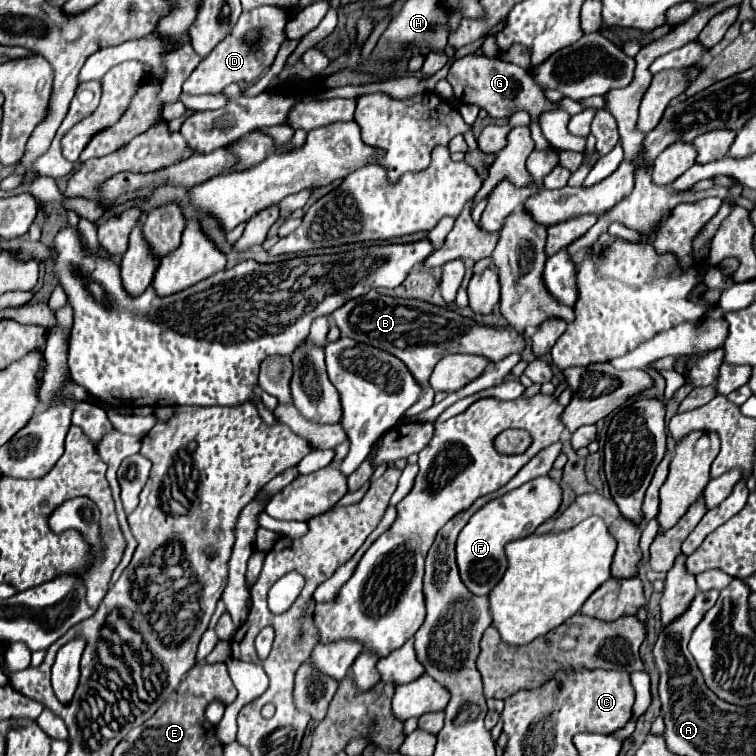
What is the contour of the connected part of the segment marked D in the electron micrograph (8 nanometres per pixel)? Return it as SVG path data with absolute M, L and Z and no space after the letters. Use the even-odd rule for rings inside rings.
M260 6L260 8L254 8L250 12L242 12L236 26L234 26L234 30L230 32L230 36L226 40L222 40L220 46L214 48L214 52L198 64L198 68L184 82L182 92L190 94L190 96L218 94L226 86L230 86L232 82L248 82L248 84L252 84L266 68L270 68L274 64L276 54L278 54L282 42L286 40L284 28L286 28L288 20L290 20L288 10L278 8L278 6ZM254 28L260 30L258 40L246 42L244 36Z

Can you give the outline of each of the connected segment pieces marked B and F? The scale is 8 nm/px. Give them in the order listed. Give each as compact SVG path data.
M370 290L362 298L354 298L346 302L330 318L340 328L342 336L354 338L356 342L370 344L374 348L380 348L398 356L408 366L408 370L414 372L414 378L418 378L422 386L428 384L428 378L434 366L438 364L438 360L450 352L476 354L476 356L488 358L490 362L498 362L512 352L520 352L526 344L524 332L514 334L512 328L504 328L504 330L486 328L460 316L454 310L446 310L422 300L384 296L384 294L378 294L376 290Z
M538 476L516 490L510 490L504 496L490 500L488 504L482 506L482 510L476 510L468 520L468 524L462 528L456 542L456 562L464 586L472 594L486 596L506 572L504 546L512 540L530 536L544 520L548 520L558 510L560 502L562 502L560 486L548 476Z

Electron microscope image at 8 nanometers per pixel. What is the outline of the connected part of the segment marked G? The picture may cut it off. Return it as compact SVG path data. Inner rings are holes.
M468 54L468 56L462 56L462 58L454 60L454 64L448 70L446 80L454 88L454 98L458 102L476 104L476 106L484 108L492 118L508 118L508 116L512 116L518 110L530 112L532 123L530 123L529 128L531 137L534 140L535 149L556 152L559 158L559 165L571 172L575 172L579 168L583 160L583 154L553 148L541 132L538 124L538 114L546 112L546 110L566 110L568 114L576 114L576 112L584 110L582 104L578 104L578 102L574 102L570 98L562 98L560 102L550 102L546 98L546 94L542 92L542 88L532 80L532 76L530 76L528 70L524 70L524 68L512 64L512 62L502 62L498 58L488 58L488 56Z

